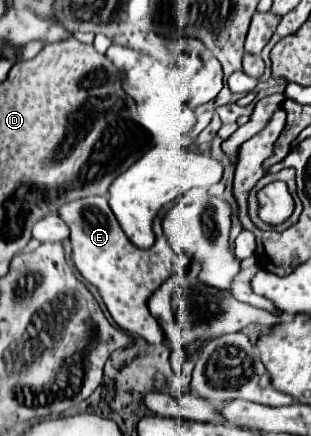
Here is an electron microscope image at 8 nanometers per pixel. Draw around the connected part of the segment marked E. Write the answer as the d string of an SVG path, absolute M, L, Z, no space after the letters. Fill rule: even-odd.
M84 197L66 203L60 207L60 217L70 227L72 259L78 271L88 283L98 287L118 327L122 327L126 333L144 337L148 343L162 343L164 335L156 319L150 315L146 303L150 295L156 291L156 287L162 285L162 281L174 273L176 251L170 249L164 233L156 233L156 243L150 249L138 249L124 235L120 223L108 207L106 197Z

